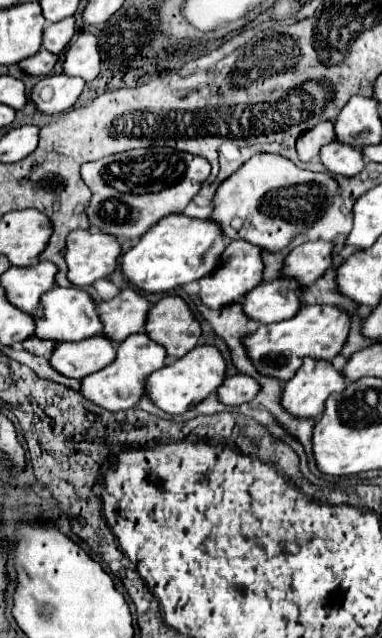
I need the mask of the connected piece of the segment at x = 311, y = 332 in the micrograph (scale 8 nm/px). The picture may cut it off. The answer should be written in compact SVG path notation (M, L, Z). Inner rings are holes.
M303 305L299 313L287 321L259 325L257 331L245 339L247 351L255 361L255 367L263 375L273 375L283 381L289 381L303 363L303 357L327 359L331 361L345 345L349 337L351 315L333 305Z

